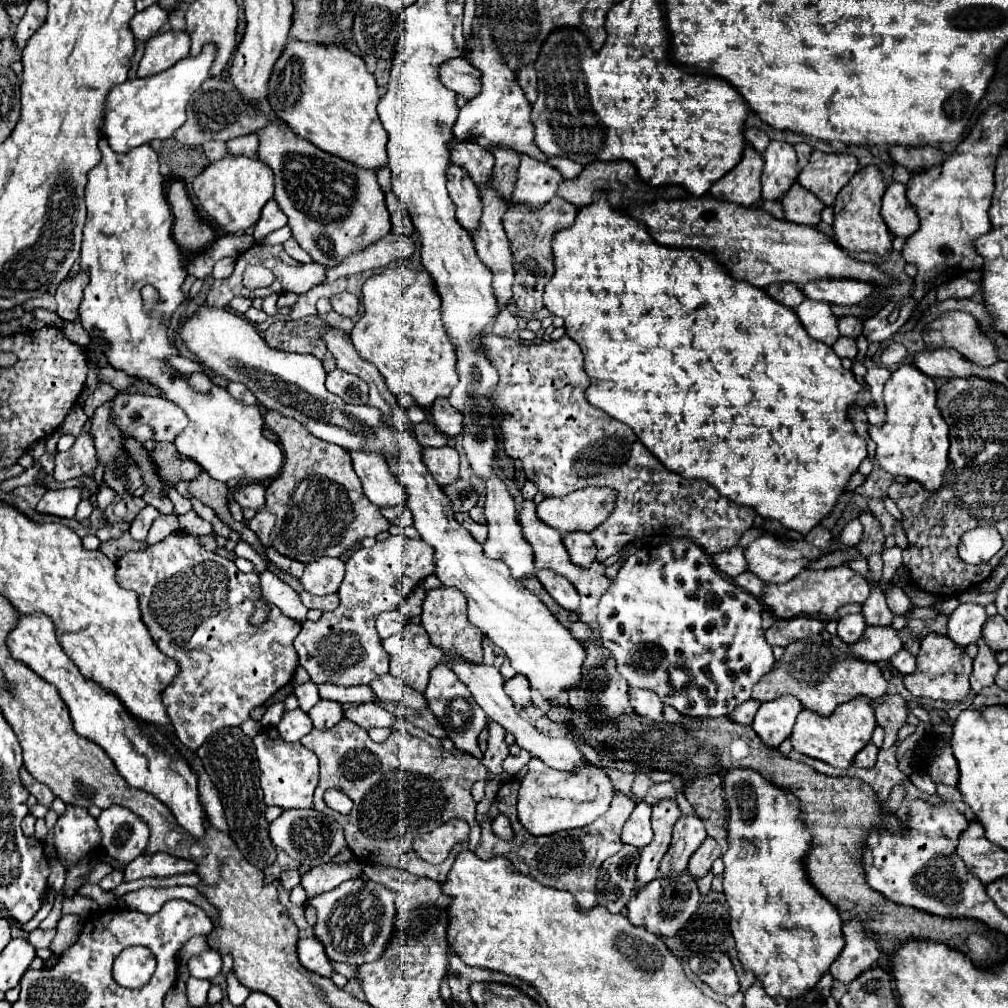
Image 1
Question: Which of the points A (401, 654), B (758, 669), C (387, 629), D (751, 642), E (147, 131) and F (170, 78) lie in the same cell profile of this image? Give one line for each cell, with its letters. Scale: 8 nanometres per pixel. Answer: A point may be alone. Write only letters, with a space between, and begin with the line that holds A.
A
B D
C
E F

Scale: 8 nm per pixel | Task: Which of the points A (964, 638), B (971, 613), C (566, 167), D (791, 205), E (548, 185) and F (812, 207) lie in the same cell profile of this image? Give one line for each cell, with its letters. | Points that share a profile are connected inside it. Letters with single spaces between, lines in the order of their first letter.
A B
C
D F
E

